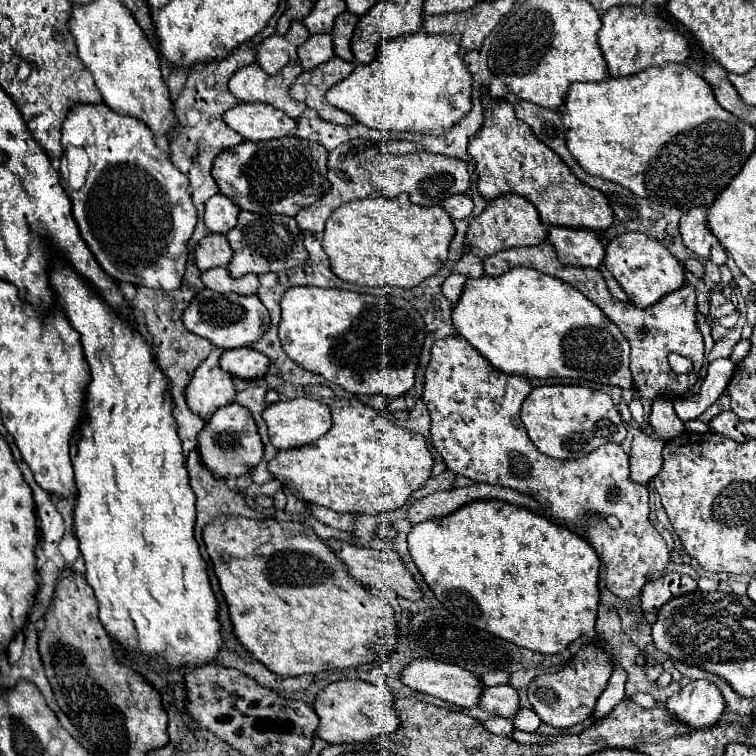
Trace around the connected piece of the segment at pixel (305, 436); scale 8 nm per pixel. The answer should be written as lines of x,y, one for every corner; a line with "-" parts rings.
297,397
297,399
281,399
273,405
267,405
263,411
263,419
269,429
269,439
273,447
277,449
291,449
291,447
301,447
307,443
317,441
317,437
325,435
331,427
331,413
329,407
317,399
309,397

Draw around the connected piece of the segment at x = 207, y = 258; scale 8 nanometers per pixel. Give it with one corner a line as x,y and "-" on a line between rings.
209,233
195,247
195,261
201,271
213,269
213,267
227,267
231,257
233,257
233,251
229,247
229,241
221,233

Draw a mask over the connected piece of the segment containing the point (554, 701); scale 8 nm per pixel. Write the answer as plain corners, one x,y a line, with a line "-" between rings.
589,643
579,649
579,653
557,673
539,675
529,685
529,703
543,723
551,727
573,727
583,723
593,711
599,695
605,691
609,677
613,673
613,659
609,653

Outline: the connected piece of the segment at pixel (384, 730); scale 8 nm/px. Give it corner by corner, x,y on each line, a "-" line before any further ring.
347,679
327,685
315,699
315,713
319,715
319,737
331,737
331,743
353,743
353,741
367,741
377,735
395,733
401,725
395,709
395,695
391,687
385,685
371,685
361,679

